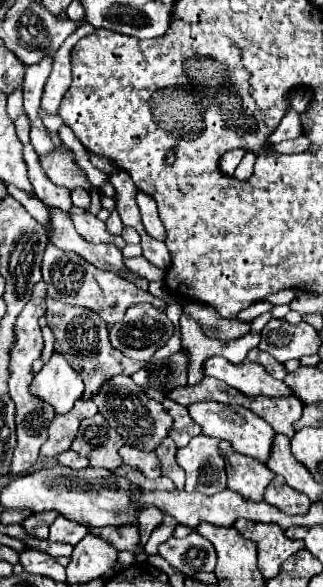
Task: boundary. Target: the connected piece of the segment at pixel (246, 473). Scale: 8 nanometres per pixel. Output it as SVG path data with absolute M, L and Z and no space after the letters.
M226 440L220 442L220 452L226 460L228 488L242 494L248 500L260 502L266 486L272 482L276 474L270 472L270 468L260 460L252 460L250 456L234 452L234 448L230 448L230 442Z

